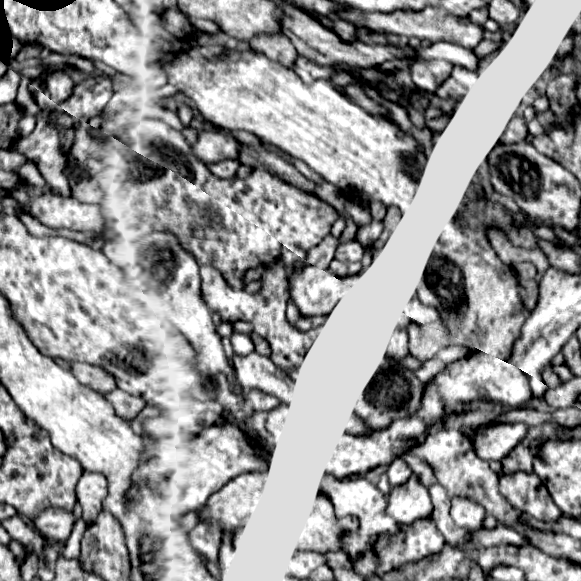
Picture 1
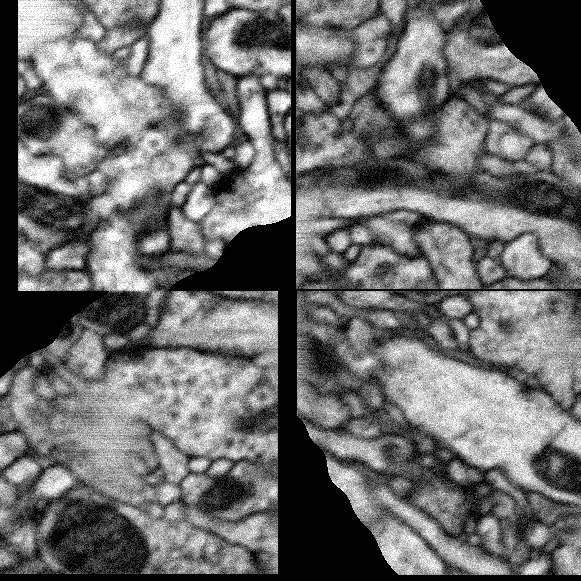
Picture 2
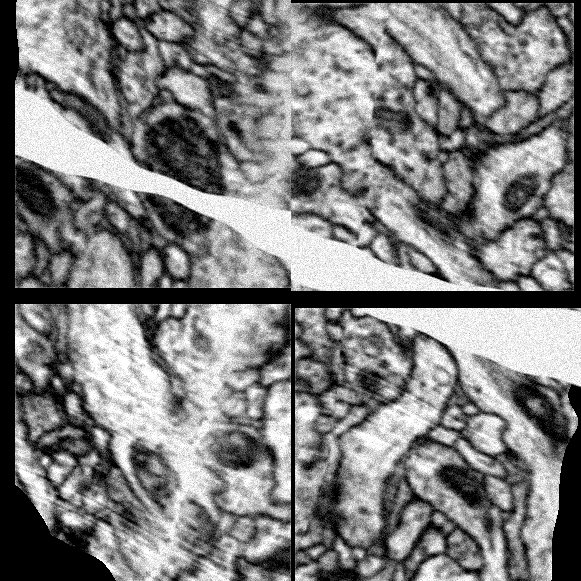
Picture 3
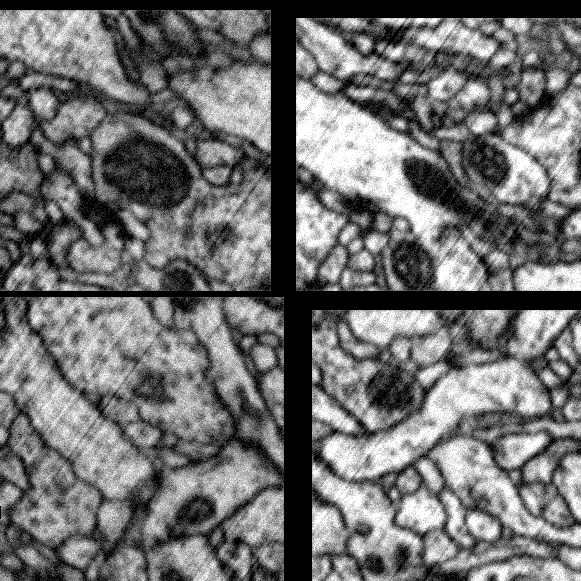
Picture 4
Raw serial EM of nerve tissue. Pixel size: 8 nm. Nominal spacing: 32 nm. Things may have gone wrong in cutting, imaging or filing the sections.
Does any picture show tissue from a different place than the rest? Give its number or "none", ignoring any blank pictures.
none

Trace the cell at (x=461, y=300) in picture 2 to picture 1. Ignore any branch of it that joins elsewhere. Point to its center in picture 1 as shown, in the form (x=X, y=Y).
(x=225, y=169)

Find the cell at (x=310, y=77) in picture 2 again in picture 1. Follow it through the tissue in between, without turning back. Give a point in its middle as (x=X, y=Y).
(x=127, y=406)

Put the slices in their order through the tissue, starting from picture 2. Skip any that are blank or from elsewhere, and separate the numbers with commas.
2, 3, 4, 1

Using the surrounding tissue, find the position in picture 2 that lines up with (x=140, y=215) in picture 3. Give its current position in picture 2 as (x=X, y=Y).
(x=399, y=304)

